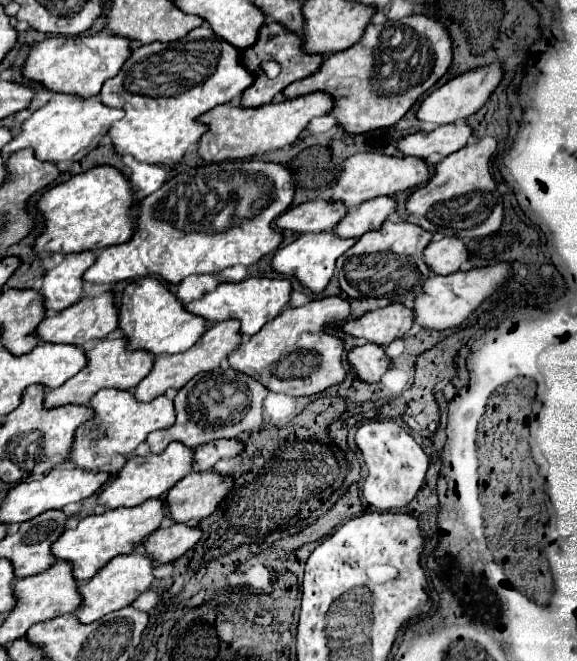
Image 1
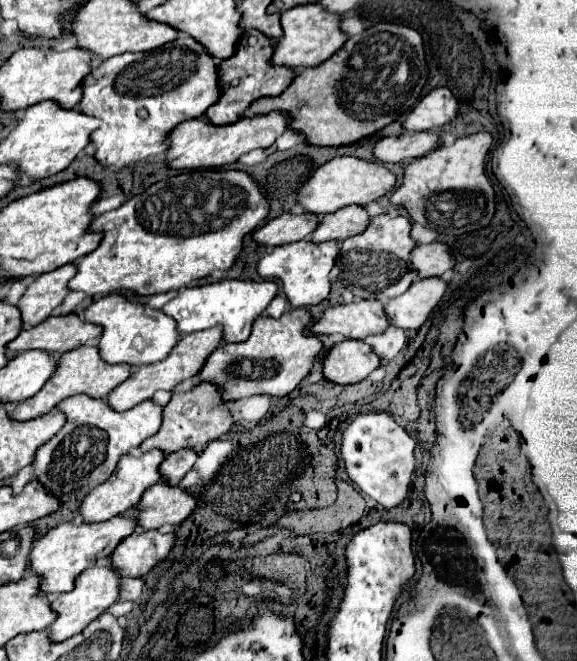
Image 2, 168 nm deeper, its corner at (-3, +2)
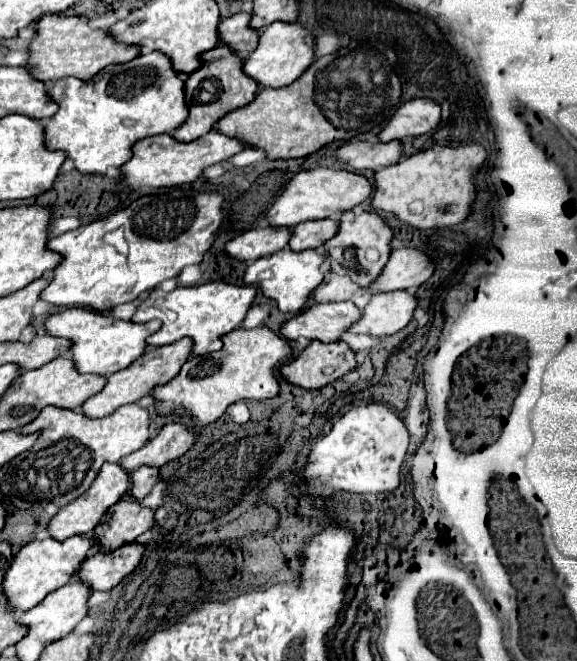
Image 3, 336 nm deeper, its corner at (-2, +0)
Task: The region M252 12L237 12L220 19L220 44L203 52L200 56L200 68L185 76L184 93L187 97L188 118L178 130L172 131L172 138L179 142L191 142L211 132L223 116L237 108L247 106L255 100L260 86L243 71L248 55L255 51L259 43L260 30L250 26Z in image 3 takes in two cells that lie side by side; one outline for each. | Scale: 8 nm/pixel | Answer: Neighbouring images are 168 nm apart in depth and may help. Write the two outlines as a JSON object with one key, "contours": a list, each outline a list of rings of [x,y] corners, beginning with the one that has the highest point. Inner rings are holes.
{"contours":[[[[237,12],[220,19],[220,41],[227,43],[239,57],[246,59],[259,43],[260,30],[250,26],[252,12]]],[[[220,41],[217,47],[203,52],[200,56],[200,68],[185,76],[184,93],[187,97],[188,118],[178,130],[172,131],[172,138],[179,142],[191,142],[211,132],[223,116],[237,108],[247,106],[255,100],[260,86],[243,71],[245,59],[230,49],[227,43]]]]}

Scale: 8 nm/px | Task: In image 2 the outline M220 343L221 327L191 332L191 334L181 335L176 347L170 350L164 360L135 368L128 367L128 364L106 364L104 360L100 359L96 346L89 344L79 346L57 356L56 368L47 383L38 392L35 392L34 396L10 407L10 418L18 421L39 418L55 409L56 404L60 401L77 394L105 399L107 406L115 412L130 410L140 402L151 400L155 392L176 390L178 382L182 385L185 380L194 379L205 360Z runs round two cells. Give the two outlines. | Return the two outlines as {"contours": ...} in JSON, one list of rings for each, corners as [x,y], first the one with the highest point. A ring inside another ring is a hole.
{"contours":[[[[213,327],[181,335],[176,347],[170,350],[164,360],[135,367],[126,380],[118,384],[113,390],[110,390],[109,394],[105,396],[107,406],[112,408],[112,411],[124,412],[124,410],[134,408],[140,402],[151,400],[155,392],[176,390],[178,382],[182,385],[185,380],[194,379],[197,376],[197,372],[202,368],[205,360],[210,357],[213,349],[216,349],[220,343],[221,327]]],[[[89,344],[79,346],[74,348],[74,350],[57,356],[56,368],[47,383],[38,392],[35,392],[34,396],[10,407],[10,418],[18,421],[39,418],[39,416],[55,409],[56,404],[60,403],[60,401],[77,394],[91,396],[91,398],[96,399],[105,399],[110,390],[116,388],[118,384],[130,376],[133,369],[133,367],[128,367],[128,364],[111,365],[104,363],[104,360],[100,359],[100,353],[97,351],[96,346]]]]}

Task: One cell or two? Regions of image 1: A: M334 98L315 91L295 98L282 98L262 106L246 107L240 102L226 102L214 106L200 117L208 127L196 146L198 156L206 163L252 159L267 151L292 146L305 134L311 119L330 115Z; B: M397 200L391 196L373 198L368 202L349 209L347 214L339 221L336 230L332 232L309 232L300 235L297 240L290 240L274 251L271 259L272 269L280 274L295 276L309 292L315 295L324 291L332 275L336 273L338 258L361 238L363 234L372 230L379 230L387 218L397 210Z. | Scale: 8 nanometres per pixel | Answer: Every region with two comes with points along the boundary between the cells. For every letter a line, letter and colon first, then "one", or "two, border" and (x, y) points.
A: one
B: two, border (334, 230), (341, 237), (358, 238)

